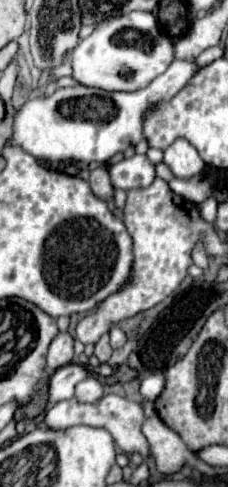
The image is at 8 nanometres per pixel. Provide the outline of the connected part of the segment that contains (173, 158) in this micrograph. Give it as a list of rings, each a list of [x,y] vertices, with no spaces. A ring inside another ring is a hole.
[[[182,138],[176,140],[164,152],[164,162],[172,170],[172,174],[176,178],[182,178],[182,180],[190,180],[192,176],[200,174],[204,170],[204,166],[206,166],[204,160],[200,160],[200,154],[196,152],[196,148],[192,148],[192,144],[188,144]]]

